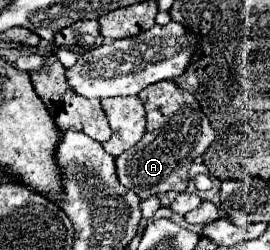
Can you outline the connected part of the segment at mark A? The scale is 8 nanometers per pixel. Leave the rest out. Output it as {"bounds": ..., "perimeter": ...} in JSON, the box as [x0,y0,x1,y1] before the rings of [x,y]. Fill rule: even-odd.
{"bounds":[115,81,217,201],"perimeter":[[[173,81],[149,85],[139,93],[139,99],[143,101],[147,113],[147,131],[135,147],[115,159],[119,183],[135,191],[141,201],[165,191],[185,191],[193,159],[217,139],[217,133],[203,115],[197,99],[189,91],[179,89]]]}

